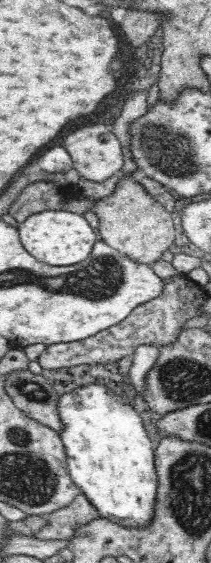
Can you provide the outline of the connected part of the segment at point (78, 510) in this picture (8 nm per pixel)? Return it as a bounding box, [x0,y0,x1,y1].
[36,493,99,540]

